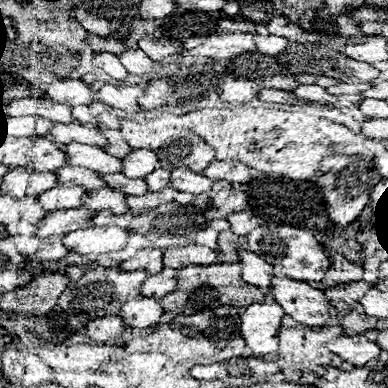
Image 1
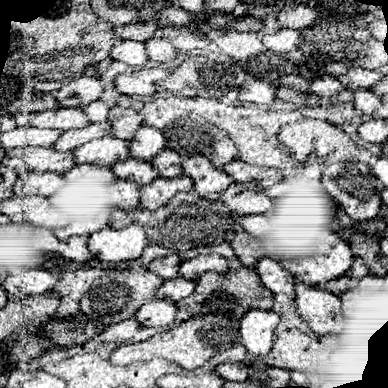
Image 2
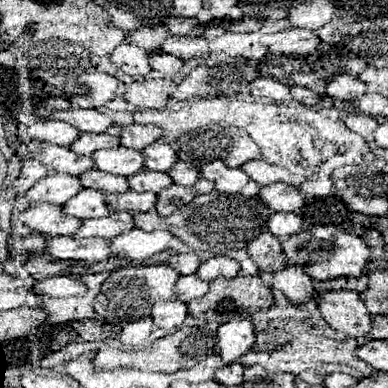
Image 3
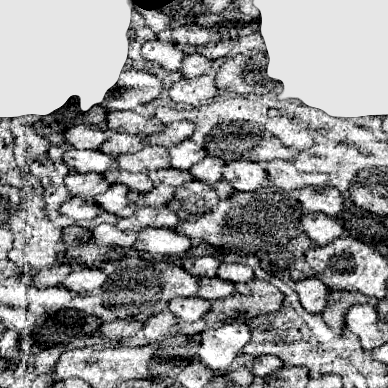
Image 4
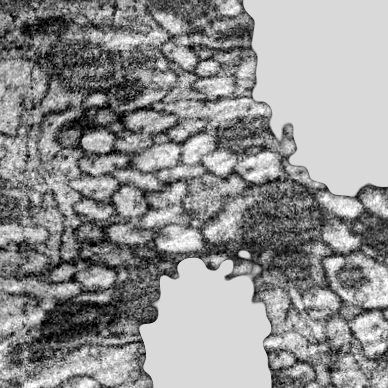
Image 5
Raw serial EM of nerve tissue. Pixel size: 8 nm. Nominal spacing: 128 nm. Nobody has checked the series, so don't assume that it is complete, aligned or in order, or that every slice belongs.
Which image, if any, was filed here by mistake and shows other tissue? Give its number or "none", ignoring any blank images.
none

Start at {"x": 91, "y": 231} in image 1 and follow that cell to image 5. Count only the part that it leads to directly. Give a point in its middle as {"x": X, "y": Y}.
{"x": 175, "y": 240}

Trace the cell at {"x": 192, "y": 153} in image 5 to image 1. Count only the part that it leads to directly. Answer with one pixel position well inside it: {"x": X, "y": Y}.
{"x": 139, "y": 164}

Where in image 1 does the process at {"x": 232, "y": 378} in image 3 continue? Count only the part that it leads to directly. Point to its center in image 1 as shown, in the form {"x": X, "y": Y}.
{"x": 203, "y": 373}

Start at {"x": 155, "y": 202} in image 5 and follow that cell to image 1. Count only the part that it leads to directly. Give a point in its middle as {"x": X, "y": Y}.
{"x": 105, "y": 199}

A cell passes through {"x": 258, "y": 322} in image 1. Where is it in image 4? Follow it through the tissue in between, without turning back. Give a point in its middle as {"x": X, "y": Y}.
{"x": 221, "y": 346}

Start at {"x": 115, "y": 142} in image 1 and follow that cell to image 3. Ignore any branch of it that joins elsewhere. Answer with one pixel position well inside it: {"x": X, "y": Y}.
{"x": 136, "y": 137}

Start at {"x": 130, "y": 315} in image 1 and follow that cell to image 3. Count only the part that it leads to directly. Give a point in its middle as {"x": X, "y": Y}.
{"x": 170, "y": 315}

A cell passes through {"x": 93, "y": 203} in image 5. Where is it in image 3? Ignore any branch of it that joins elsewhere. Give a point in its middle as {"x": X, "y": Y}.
{"x": 47, "y": 220}

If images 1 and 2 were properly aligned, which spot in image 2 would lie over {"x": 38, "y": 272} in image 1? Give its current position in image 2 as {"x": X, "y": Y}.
{"x": 43, "y": 275}

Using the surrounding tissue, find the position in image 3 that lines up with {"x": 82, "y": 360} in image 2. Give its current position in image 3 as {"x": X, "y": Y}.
{"x": 90, "y": 357}

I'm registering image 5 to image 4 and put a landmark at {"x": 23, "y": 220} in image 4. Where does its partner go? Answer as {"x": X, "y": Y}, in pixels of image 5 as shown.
{"x": 21, "y": 218}

